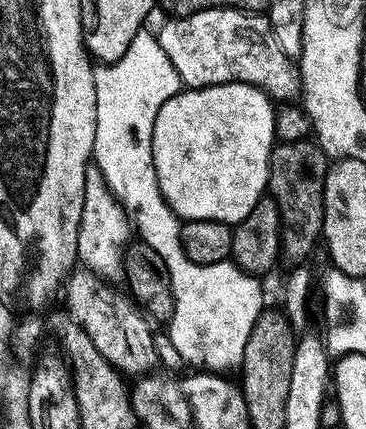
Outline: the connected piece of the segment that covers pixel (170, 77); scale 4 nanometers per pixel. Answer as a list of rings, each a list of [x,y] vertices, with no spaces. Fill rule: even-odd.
[[[142,28],[131,40],[131,48],[119,56],[119,60],[108,64],[101,64],[94,69],[95,88],[97,89],[97,115],[95,116],[95,144],[93,145],[92,161],[99,167],[105,176],[105,182],[121,203],[131,213],[132,223],[139,233],[140,241],[145,242],[159,256],[163,256],[163,264],[167,264],[169,283],[173,289],[175,308],[173,319],[167,324],[167,332],[171,336],[171,344],[175,344],[179,356],[190,367],[200,368],[205,372],[229,372],[232,368],[240,367],[244,356],[244,348],[247,346],[249,334],[255,326],[256,318],[263,309],[261,303],[260,277],[246,274],[243,278],[225,278],[221,270],[229,270],[227,266],[207,264],[209,270],[197,270],[199,264],[195,264],[183,252],[181,243],[182,219],[165,202],[163,192],[159,188],[159,180],[155,176],[155,164],[153,163],[153,129],[155,128],[155,116],[159,116],[159,108],[171,96],[180,94],[183,83],[175,65],[168,58],[160,46],[158,35],[149,28]]]

